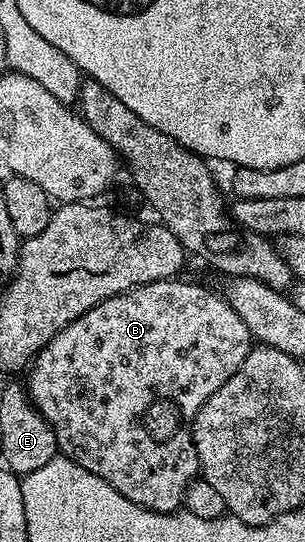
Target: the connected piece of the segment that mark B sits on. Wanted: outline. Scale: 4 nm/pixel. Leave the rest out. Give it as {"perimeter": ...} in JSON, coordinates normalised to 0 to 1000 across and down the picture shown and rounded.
{"perimeter":[[[561,517],[472,524],[315,561],[315,568],[302,568],[289,576],[275,576],[275,583],[236,590],[236,598],[223,598],[223,605],[200,609],[144,644],[128,646],[92,683],[98,738],[184,797],[200,843],[262,856],[262,863],[289,863],[289,871],[328,878],[328,886],[354,886],[354,893],[367,893],[367,900],[380,900],[380,908],[393,908],[393,915],[433,923],[433,930],[459,930],[498,945],[528,948],[567,948],[607,928],[610,902],[656,875],[643,827],[616,780],[636,773],[649,755],[695,731],[695,723],[708,723],[708,716],[721,716],[721,708],[734,708],[734,701],[748,701],[748,694],[761,694],[761,686],[774,686],[774,679],[787,679],[787,672],[800,672],[800,657],[813,657],[826,637],[826,625],[800,590],[787,590],[787,583],[774,583],[774,576],[748,563],[725,541],[698,542],[675,528],[646,528],[636,520],[597,518]]]}

